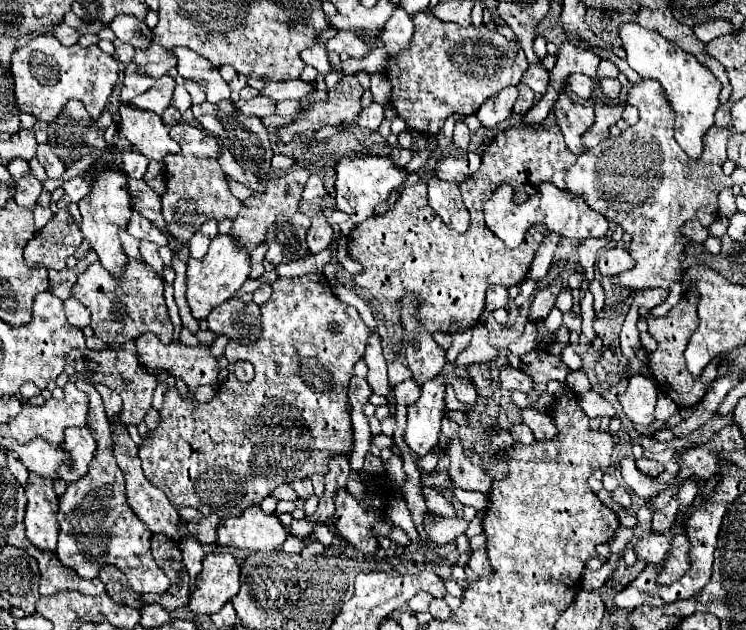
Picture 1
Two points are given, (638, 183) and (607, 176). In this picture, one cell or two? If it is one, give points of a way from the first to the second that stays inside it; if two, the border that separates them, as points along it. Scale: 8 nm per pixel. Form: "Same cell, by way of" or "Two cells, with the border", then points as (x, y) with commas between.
Same cell, by way of (622, 181)

